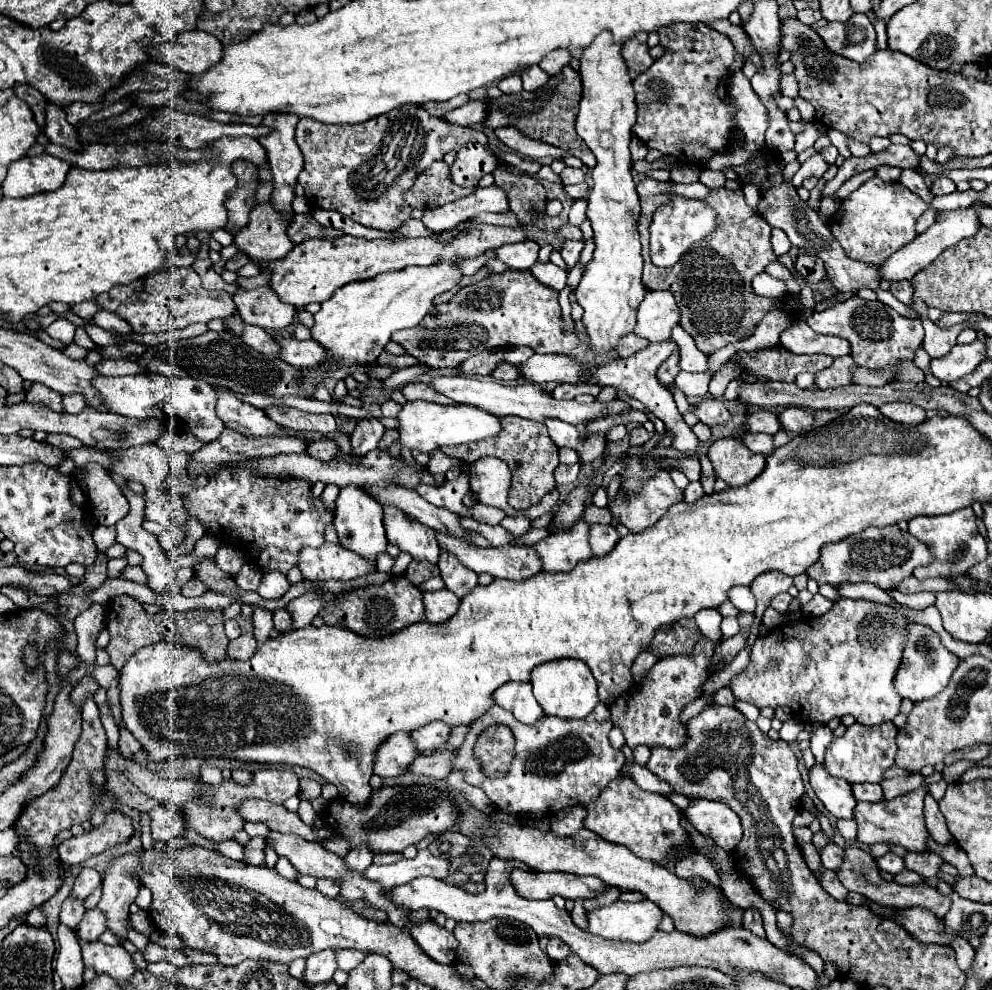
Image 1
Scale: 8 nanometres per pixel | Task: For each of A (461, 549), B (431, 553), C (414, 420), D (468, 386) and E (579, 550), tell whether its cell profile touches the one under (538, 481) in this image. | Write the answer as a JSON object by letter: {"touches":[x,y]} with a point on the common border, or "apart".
{"A":"apart","B":"apart","C":{"touches":[477,440]},"D":{"touches":[522,417]},"E":"apart"}

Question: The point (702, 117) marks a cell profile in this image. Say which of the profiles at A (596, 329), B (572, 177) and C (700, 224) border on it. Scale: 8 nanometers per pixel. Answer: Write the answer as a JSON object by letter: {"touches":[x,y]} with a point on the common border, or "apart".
{"A":{"touches":[636,108]},"B":"apart","C":"apart"}

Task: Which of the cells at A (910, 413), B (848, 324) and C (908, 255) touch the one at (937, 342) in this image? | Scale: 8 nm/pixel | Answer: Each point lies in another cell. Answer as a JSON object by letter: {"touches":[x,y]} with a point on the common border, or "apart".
{"A":"apart","B":{"touches":[923,329]},"C":"apart"}

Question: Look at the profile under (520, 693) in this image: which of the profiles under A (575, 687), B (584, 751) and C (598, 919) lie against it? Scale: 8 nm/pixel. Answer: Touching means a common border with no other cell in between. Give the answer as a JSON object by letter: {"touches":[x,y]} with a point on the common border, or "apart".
{"A":{"touches":[537,699]},"B":{"touches":[516,717]},"C":"apart"}

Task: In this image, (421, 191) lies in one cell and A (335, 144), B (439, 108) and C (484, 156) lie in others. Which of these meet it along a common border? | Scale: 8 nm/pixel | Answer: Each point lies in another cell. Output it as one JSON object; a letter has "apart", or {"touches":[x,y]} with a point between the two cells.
{"A":{"touches":[413,184]},"B":"apart","C":{"touches":[456,183]}}

